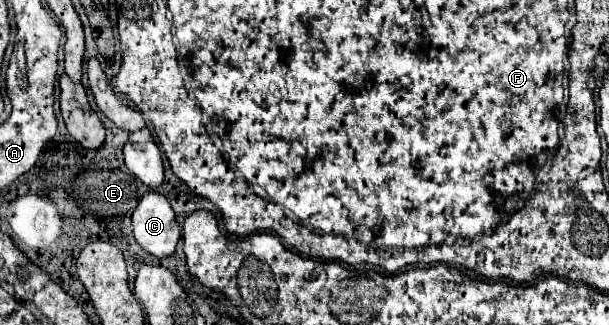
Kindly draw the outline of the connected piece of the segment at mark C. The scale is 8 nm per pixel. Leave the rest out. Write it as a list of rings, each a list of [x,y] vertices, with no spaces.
[[[148,192],[138,202],[132,214],[132,230],[142,250],[156,258],[172,256],[180,240],[180,226],[174,210],[158,192]]]

